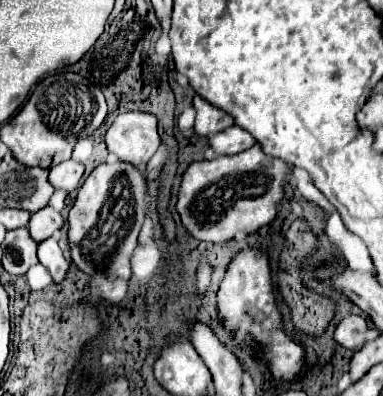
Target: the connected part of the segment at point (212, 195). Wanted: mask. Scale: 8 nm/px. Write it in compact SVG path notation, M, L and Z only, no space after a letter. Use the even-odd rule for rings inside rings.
M257 144L235 156L193 162L181 178L175 210L185 230L197 240L227 244L239 234L251 236L275 218L287 172L289 166L283 160L269 158Z

